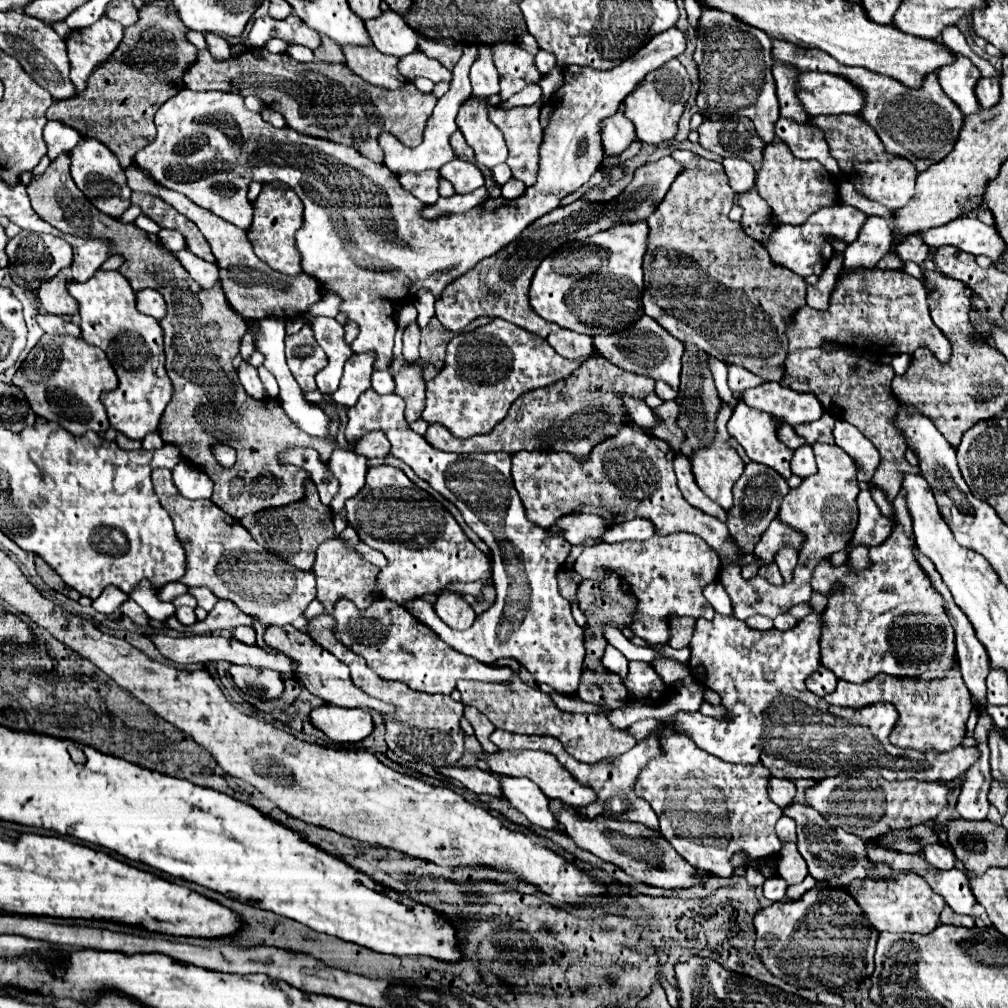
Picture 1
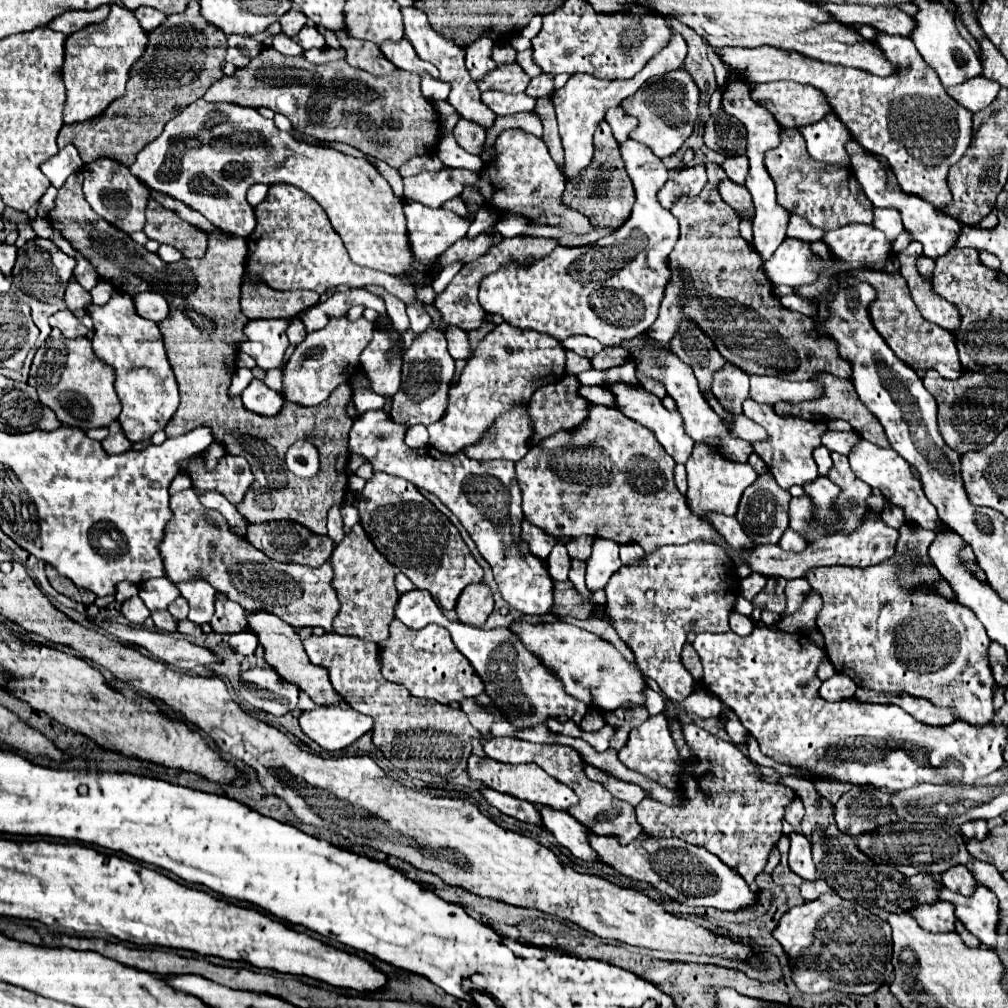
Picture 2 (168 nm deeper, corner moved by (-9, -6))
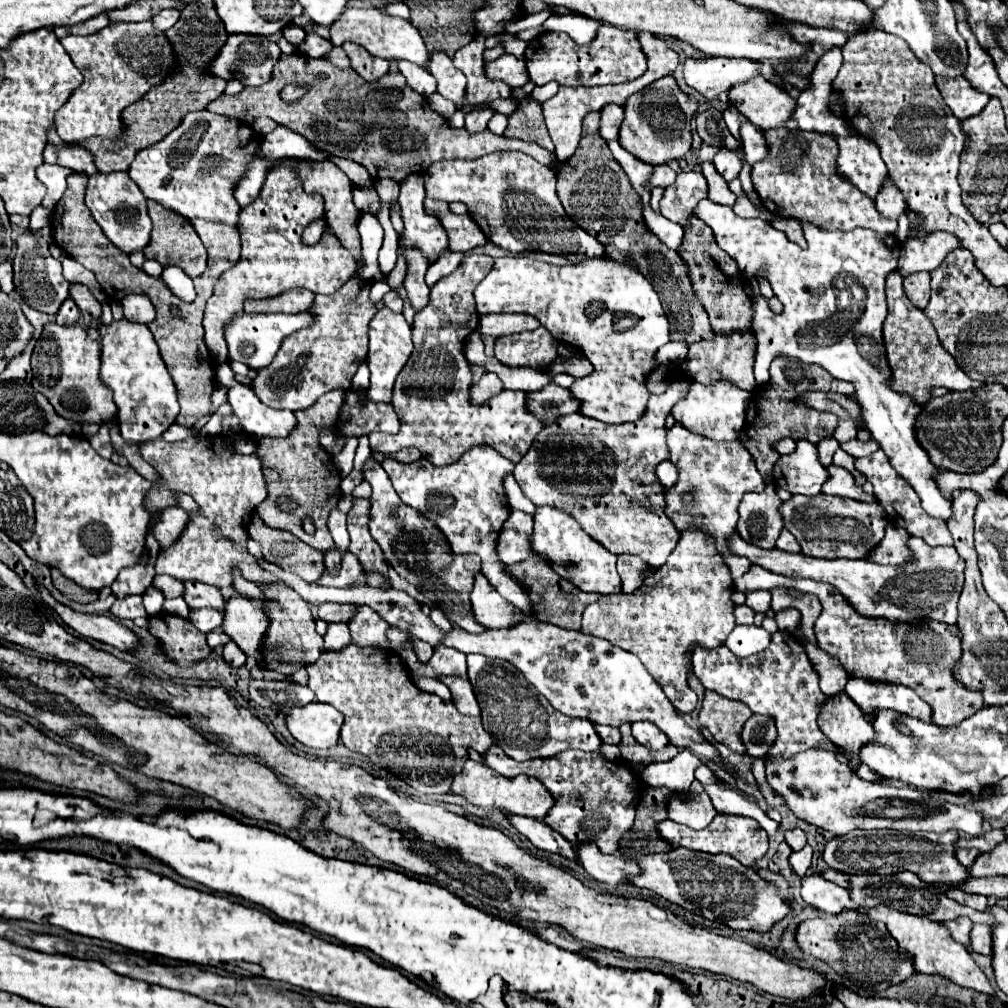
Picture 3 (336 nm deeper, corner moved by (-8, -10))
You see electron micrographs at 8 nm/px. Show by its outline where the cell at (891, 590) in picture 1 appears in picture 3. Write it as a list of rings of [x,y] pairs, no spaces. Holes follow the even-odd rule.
[[[750,566],[750,572],[734,582],[736,590],[772,590],[774,586],[788,586],[798,590],[808,590],[816,594],[822,602],[822,614],[814,622],[814,636],[822,650],[840,658],[842,666],[852,678],[864,678],[872,682],[894,682],[912,688],[924,702],[932,706],[932,722],[938,726],[956,726],[960,720],[976,714],[984,702],[980,694],[972,694],[964,690],[952,678],[952,666],[960,658],[960,632],[956,626],[942,626],[940,632],[928,628],[914,628],[910,624],[900,622],[884,622],[870,620],[852,610],[844,598],[840,598],[838,590],[832,586],[812,580],[794,580],[780,578],[780,574],[768,574],[768,570],[760,566]]]

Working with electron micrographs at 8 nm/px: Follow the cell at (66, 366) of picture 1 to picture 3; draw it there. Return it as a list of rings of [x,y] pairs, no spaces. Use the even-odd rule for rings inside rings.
[[[46,324],[32,352],[32,370],[32,386],[48,398],[60,416],[92,424],[102,424],[114,418],[116,404],[112,402],[112,390],[100,380],[100,344],[88,342],[82,324]]]

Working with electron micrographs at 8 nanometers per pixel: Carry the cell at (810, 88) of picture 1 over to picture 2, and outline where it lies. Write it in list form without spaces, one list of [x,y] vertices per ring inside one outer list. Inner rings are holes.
[[[767,82],[753,88],[753,100],[773,112],[783,128],[799,128],[815,124],[833,112],[821,90],[797,82]]]

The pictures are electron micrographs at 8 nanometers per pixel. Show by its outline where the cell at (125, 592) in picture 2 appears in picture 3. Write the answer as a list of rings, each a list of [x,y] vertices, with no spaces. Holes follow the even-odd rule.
[[[156,512],[156,514],[151,515],[144,552],[140,554],[138,562],[134,566],[120,570],[116,582],[112,584],[112,592],[114,592],[116,598],[126,598],[126,596],[132,596],[132,594],[144,594],[146,588],[152,584],[152,578],[156,574],[154,562],[156,562],[156,556],[158,556],[158,550],[160,550],[160,544],[152,536],[152,526],[158,521],[160,514],[161,512]]]

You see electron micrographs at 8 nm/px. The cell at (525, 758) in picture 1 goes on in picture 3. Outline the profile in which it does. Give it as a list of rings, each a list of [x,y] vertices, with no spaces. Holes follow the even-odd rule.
[[[466,760],[464,770],[454,778],[450,792],[464,796],[470,804],[476,804],[488,810],[500,810],[504,814],[520,814],[520,816],[528,816],[536,820],[542,820],[544,814],[552,806],[552,794],[548,794],[548,790],[544,790],[544,786],[536,782],[536,778],[516,776],[510,780],[510,778],[496,774],[482,762],[472,762],[472,760]]]

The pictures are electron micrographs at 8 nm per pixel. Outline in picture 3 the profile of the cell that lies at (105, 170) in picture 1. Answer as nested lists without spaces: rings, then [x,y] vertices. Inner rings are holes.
[[[126,172],[92,174],[88,180],[88,190],[86,190],[86,206],[90,208],[94,220],[100,224],[108,240],[116,248],[120,248],[124,254],[132,254],[148,246],[152,222],[146,212],[146,198],[140,192],[140,188],[128,178]]]

